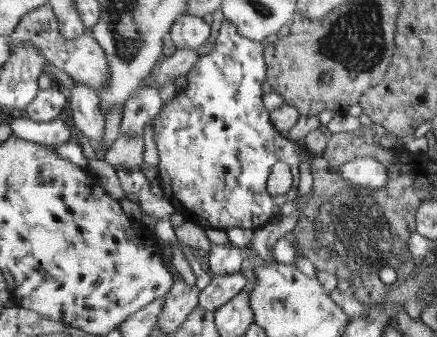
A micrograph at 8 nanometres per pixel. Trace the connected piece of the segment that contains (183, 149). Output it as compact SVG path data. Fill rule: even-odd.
M225 19L220 30L216 47L214 51L208 55L201 56L198 63L191 69L186 76L186 89L176 93L170 101L164 103L161 113L151 123L154 124L154 142L157 146L159 155L159 183L163 191L163 198L168 200L177 213L181 215L188 222L195 222L203 228L220 228L225 230L232 227L243 227L244 229L256 229L274 221L274 215L288 203L288 201L295 201L298 197L298 187L300 187L300 165L307 163L312 167L312 158L314 157L303 147L296 145L295 142L288 140L285 133L281 133L271 123L271 113L265 105L264 92L262 92L262 83L268 79L268 65L265 60L265 48L267 44L260 41L252 40L244 37L238 32L238 26L234 22ZM276 164L288 164L291 166L292 174L295 180L292 189L283 195L270 194L268 192L269 178L273 173Z

